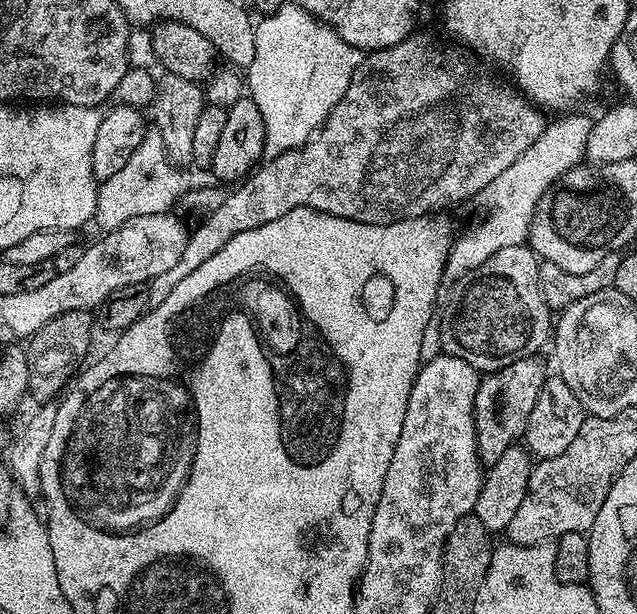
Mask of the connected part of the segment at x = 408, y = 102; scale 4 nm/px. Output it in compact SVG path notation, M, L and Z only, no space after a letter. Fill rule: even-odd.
M413 34L394 46L379 48L376 52L367 53L354 70L354 78L350 78L350 86L346 90L342 102L338 102L338 106L334 106L334 110L328 115L324 125L316 131L316 135L311 140L307 140L300 148L273 156L267 161L268 165L265 163L263 166L257 167L252 175L249 175L243 182L237 183L225 195L219 206L213 208L201 219L204 221L196 229L194 227L191 229L186 242L186 250L182 250L178 262L174 266L170 266L170 270L166 270L166 274L158 274L158 278L154 278L148 284L149 305L166 302L166 294L170 294L170 290L174 290L174 286L178 286L178 282L182 282L182 278L187 278L192 271L198 270L198 266L202 266L202 262L206 262L211 256L218 254L218 250L222 250L222 246L226 246L226 242L230 242L230 238L234 238L234 234L242 234L242 230L254 230L258 226L266 226L266 222L274 222L274 218L282 218L282 214L286 214L290 210L313 208L319 212L334 214L338 218L350 218L354 222L363 224L392 224L396 220L405 220L411 216L427 215L433 210L444 210L447 204L458 204L462 200L470 199L471 196L479 197L484 188L494 182L494 178L526 153L526 150L530 149L534 140L538 139L544 130L545 113L525 99L511 83L508 83L509 85L472 84L472 76L462 61L455 60L450 53L443 52L442 49L435 48L434 45L427 44L424 40L419 40L418 36Z

